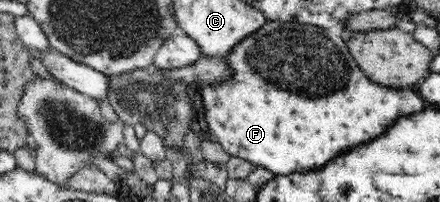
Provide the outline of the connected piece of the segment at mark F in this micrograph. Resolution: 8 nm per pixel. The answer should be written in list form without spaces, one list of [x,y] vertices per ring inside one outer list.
[[[267,20],[264,26],[249,34],[246,38],[240,39],[224,57],[225,64],[229,66],[231,77],[223,83],[205,84],[200,86],[200,94],[204,105],[204,118],[208,124],[213,140],[219,143],[230,157],[236,156],[250,162],[255,167],[262,167],[270,170],[276,176],[288,176],[288,174],[296,174],[296,172],[308,172],[308,170],[322,170],[328,162],[332,162],[334,156],[338,156],[340,152],[348,152],[352,149],[350,146],[362,144],[372,140],[374,136],[382,134],[396,118],[404,116],[404,114],[414,114],[424,110],[424,99],[419,95],[415,88],[396,89],[388,86],[382,86],[372,82],[358,66],[354,57],[351,55],[347,42],[345,42],[336,32],[328,32],[325,28],[317,27],[309,24],[298,24],[295,22],[282,22]]]

